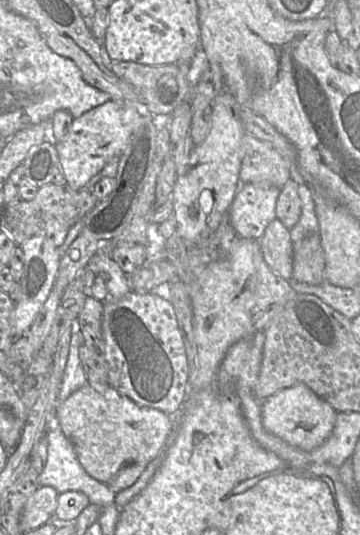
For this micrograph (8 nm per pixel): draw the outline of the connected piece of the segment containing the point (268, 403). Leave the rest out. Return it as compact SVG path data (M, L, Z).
M296 383L269 396L262 404L264 428L290 445L311 451L330 436L336 421L336 411L304 383Z

